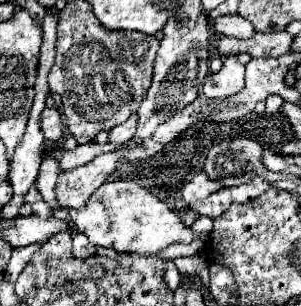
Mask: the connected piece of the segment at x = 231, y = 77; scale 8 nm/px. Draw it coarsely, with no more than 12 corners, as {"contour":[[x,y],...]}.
{"contour":[[232,55],[208,75],[202,93],[228,99],[244,87],[244,65]]}

